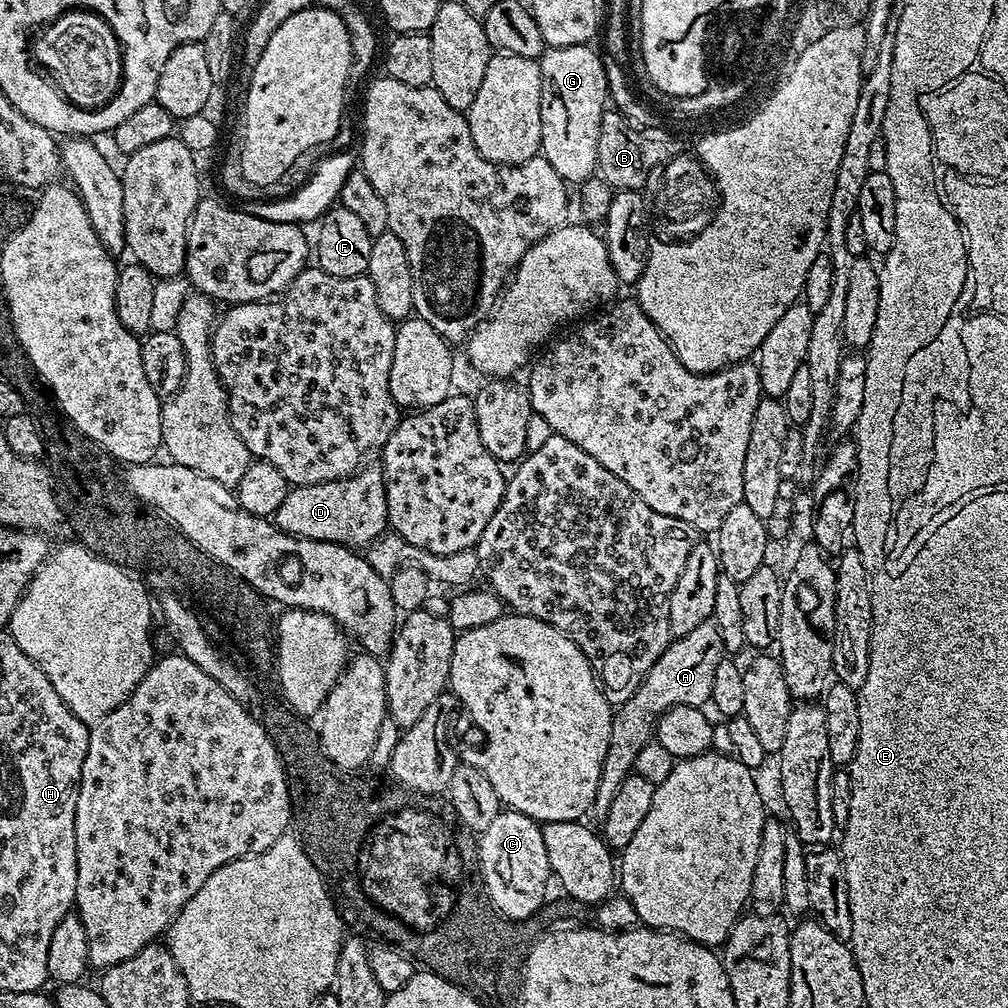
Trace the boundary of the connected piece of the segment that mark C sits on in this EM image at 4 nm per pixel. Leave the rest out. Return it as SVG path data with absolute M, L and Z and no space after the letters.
M502 810L494 822L479 833L478 840L480 875L493 908L503 913L512 913L515 920L531 921L537 915L535 912L544 904L551 873L541 825L521 812Z

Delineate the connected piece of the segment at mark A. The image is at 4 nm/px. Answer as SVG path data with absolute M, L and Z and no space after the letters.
M711 618L691 630L690 634L673 639L668 649L658 658L658 662L650 666L646 678L638 686L636 693L627 702L619 705L612 717L610 746L602 762L602 778L598 778L598 794L594 805L597 813L603 814L606 810L610 810L610 802L614 802L618 786L622 786L626 777L633 775L634 758L638 758L645 743L640 737L640 728L655 729L660 716L679 704L704 708L712 699L714 670L718 670L718 662L725 659L725 656L722 636Z

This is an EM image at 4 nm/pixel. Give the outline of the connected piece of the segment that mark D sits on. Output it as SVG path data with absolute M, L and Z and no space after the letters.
M361 467L343 480L293 487L272 517L277 529L307 540L329 540L349 546L371 546L389 531L384 474L379 467Z

